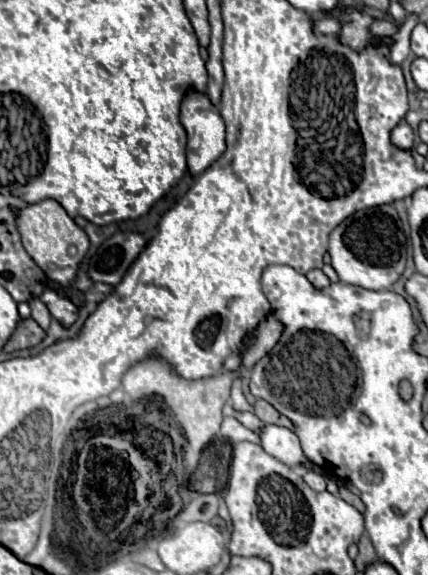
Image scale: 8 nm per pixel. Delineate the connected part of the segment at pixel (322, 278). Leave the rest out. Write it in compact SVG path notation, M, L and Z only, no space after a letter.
M314 269L314 271L310 271L308 275L308 281L316 287L316 289L324 289L324 287L328 287L330 285L330 281L328 281L328 277L320 271L320 269Z

